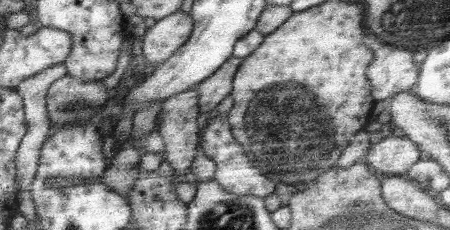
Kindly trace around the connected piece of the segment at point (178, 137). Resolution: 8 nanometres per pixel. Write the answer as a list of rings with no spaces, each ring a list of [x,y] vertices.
[[[195,87],[191,90],[175,94],[161,103],[160,121],[161,128],[158,130],[165,142],[167,161],[173,169],[171,179],[187,180],[191,174],[191,165],[196,157],[198,148],[198,121],[200,107],[198,104],[199,94]]]

